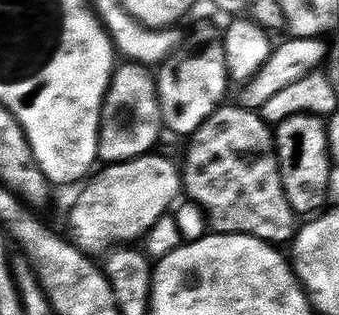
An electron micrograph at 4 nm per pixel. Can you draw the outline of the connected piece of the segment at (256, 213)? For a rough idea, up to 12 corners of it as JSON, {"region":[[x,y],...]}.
{"region":[[226,103],[195,130],[183,193],[212,232],[292,242],[274,130]]}

